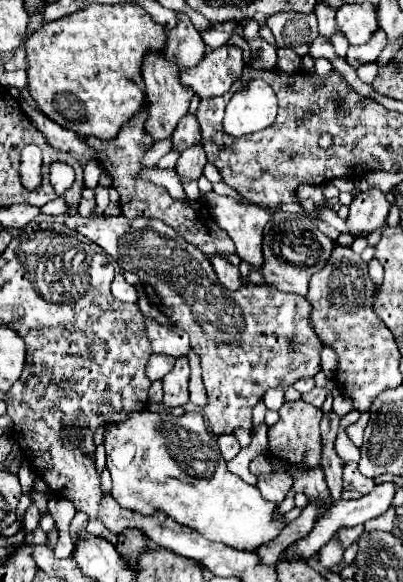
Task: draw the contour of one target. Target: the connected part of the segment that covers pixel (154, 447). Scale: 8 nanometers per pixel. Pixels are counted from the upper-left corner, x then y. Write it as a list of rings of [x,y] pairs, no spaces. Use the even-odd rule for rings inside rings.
[[[140,410],[132,412],[124,422],[108,422],[104,434],[106,448],[106,466],[112,476],[112,496],[114,500],[136,514],[150,516],[162,512],[174,518],[178,524],[192,528],[204,538],[218,540],[222,544],[240,548],[240,550],[256,550],[258,546],[278,536],[284,526],[284,516],[272,520],[276,504],[264,500],[260,490],[252,484],[246,484],[242,478],[230,474],[226,470],[226,462],[216,444],[216,436],[206,426],[206,418],[202,412],[192,410],[182,416],[172,416],[166,412],[150,412]]]

